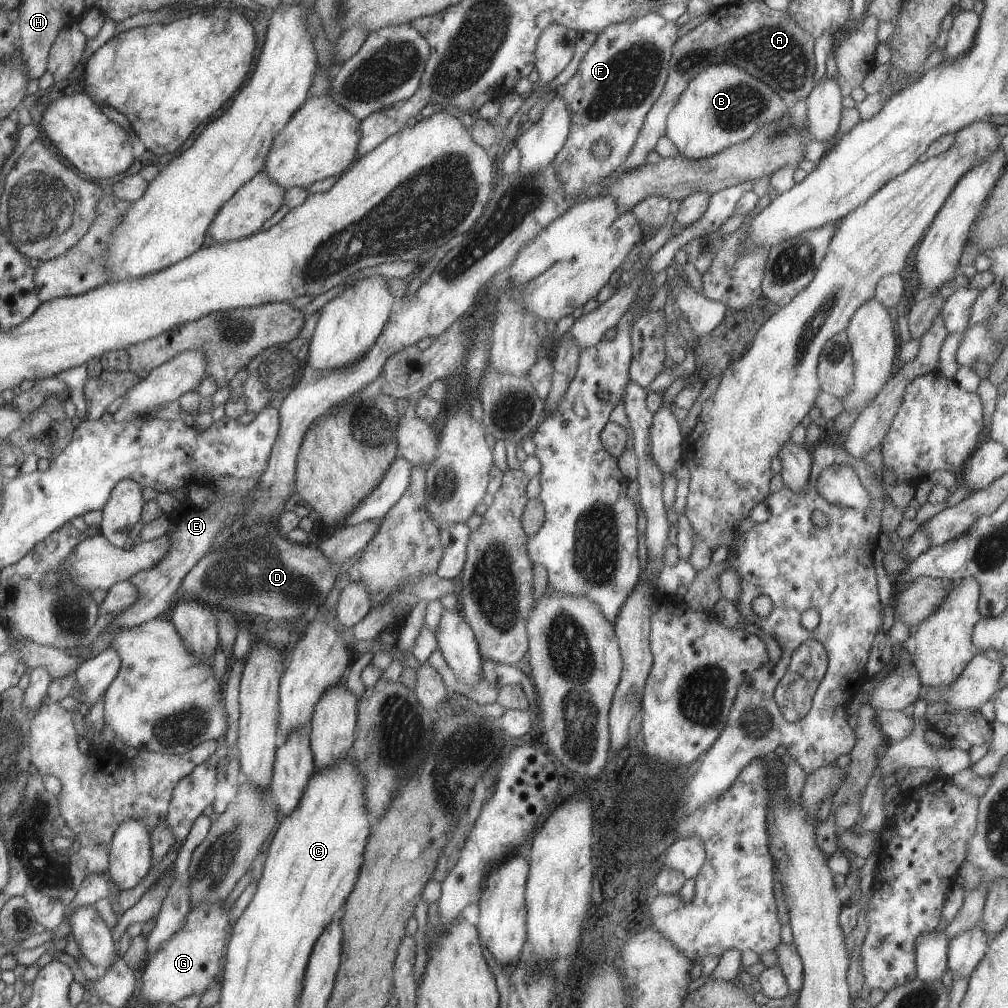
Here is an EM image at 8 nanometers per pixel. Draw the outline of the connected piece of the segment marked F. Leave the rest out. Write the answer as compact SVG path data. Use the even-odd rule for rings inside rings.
M654 12L644 14L631 23L607 24L597 34L593 44L585 52L576 72L565 84L555 88L556 96L563 98L563 102L569 110L569 130L561 150L555 154L552 162L553 170L563 184L565 200L569 204L573 204L575 198L589 184L595 184L601 178L609 176L627 158L647 111L653 106L655 99L663 90L668 75L672 48L674 42L678 39L677 30L679 30L679 27L675 20L666 20ZM597 140L605 140L609 144L609 156L607 158L595 158L591 154L591 146Z

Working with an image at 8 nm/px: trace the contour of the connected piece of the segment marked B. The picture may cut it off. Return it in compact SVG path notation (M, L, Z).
M717 62L717 64L711 64L705 70L697 72L687 82L685 90L681 92L675 106L667 114L665 138L672 150L683 158L689 158L689 160L707 158L721 152L728 146L751 138L763 124L779 120L783 114L788 112L788 107L773 92L773 89L769 88L767 84L763 84L761 80L749 76L745 70L741 70L741 68L733 66L733 64Z

